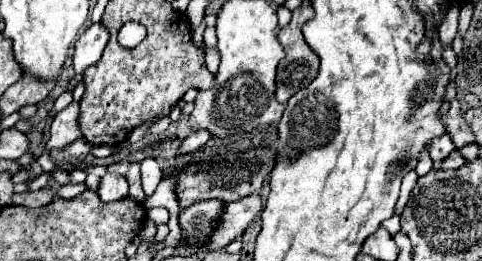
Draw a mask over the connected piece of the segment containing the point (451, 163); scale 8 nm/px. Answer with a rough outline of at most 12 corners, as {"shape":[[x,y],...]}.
{"shape":[[458,151],[442,161],[440,169],[458,169],[466,163]]}

